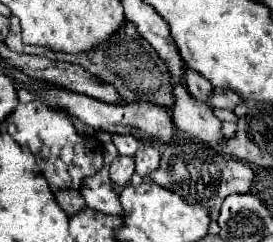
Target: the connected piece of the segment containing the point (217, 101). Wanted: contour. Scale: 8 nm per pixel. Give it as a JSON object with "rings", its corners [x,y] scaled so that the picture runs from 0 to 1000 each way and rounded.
{"rings":[[[784,368],[784,393],[769,401],[769,434],[777,442],[806,442],[806,450],[842,450],[857,459],[864,434],[879,434],[894,409],[879,409],[857,376],[842,368]]]}

